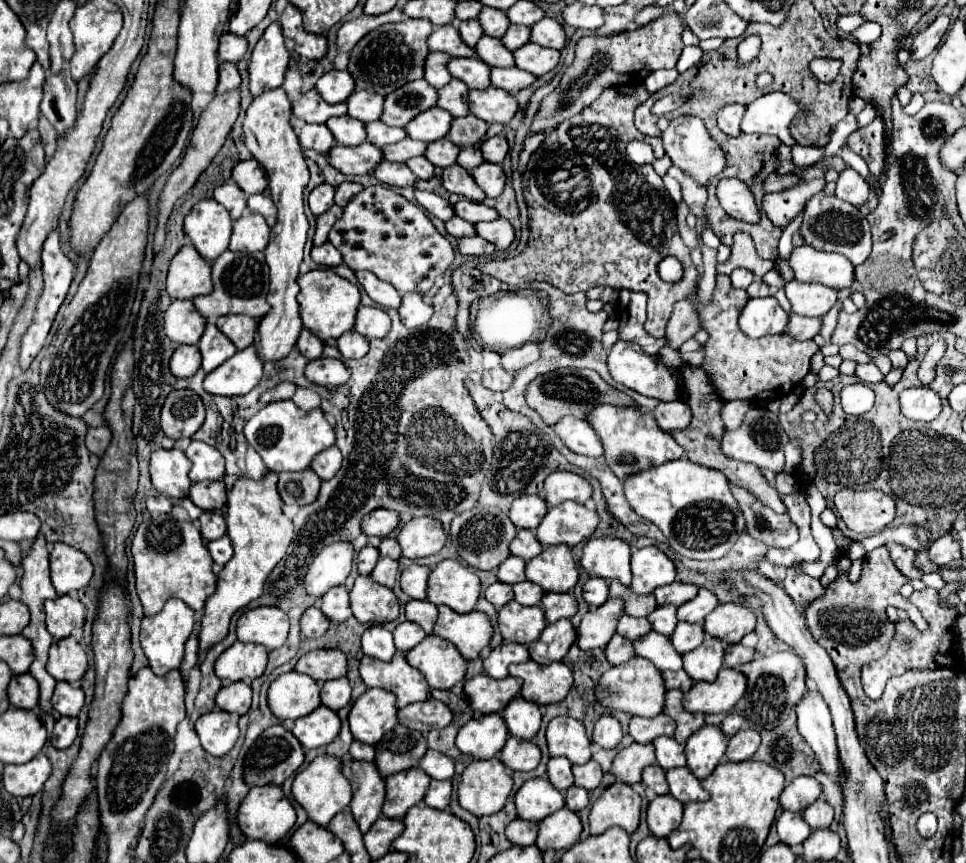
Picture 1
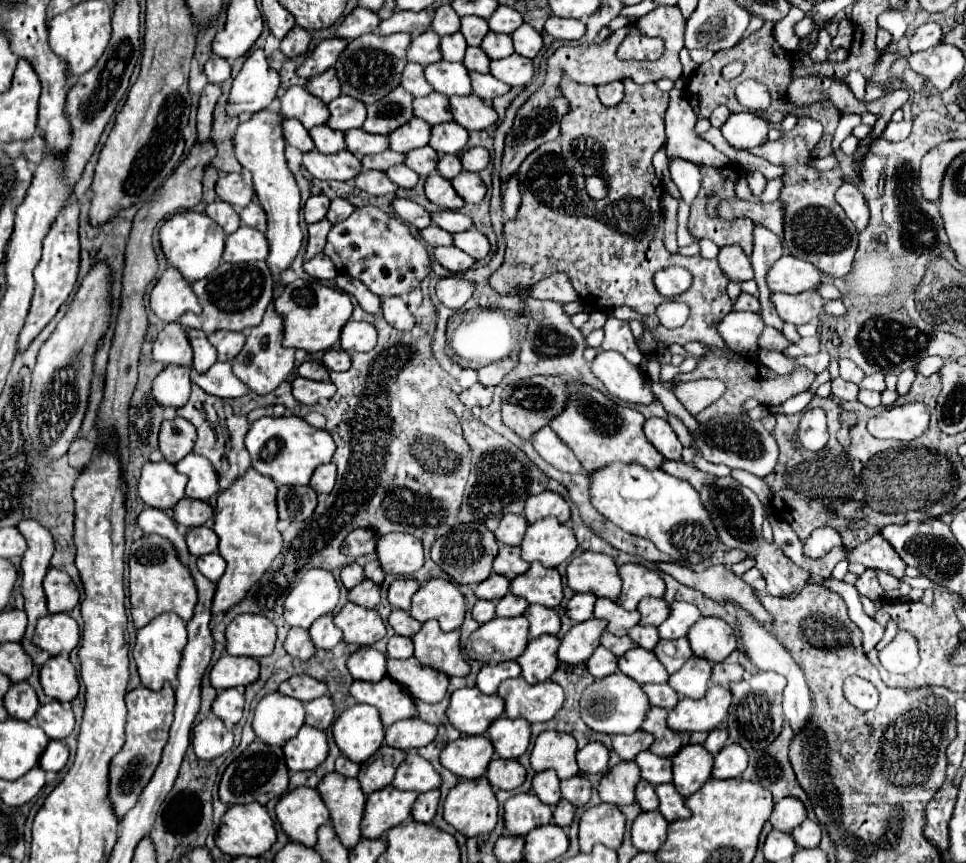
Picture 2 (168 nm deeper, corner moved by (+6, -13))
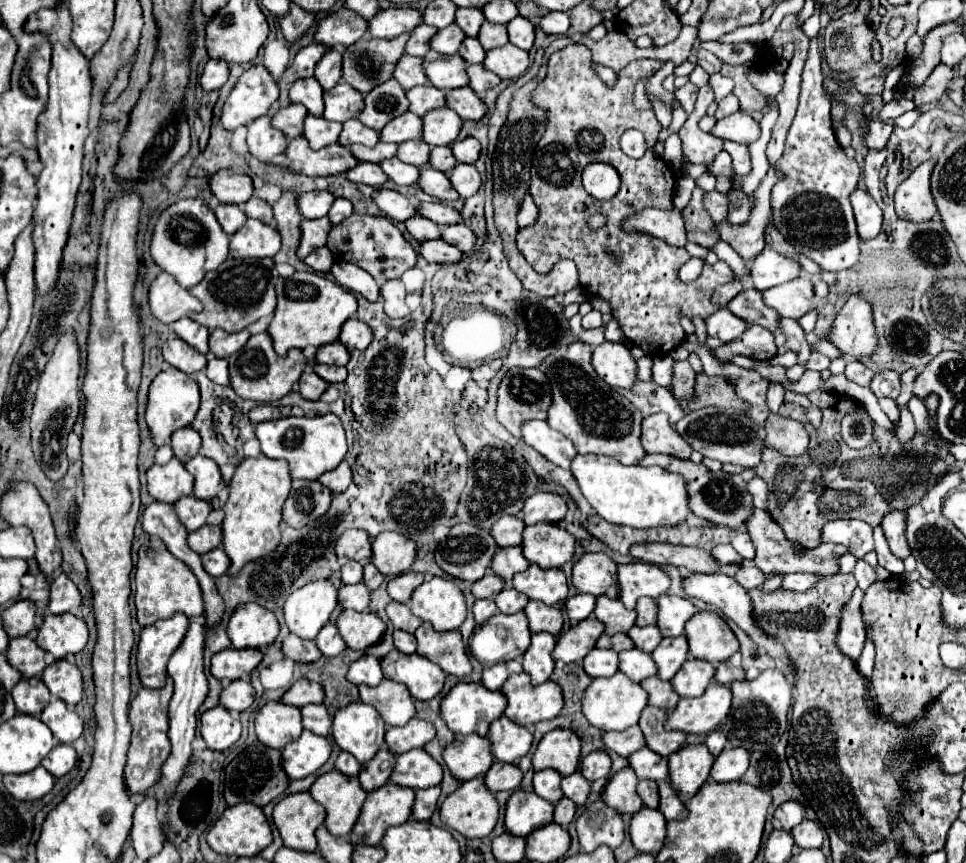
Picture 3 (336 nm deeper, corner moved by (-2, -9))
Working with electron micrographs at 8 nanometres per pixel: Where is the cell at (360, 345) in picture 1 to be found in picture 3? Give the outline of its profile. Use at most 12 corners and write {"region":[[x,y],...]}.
{"region":[[340,342],[320,346],[316,362],[346,366],[350,350]]}

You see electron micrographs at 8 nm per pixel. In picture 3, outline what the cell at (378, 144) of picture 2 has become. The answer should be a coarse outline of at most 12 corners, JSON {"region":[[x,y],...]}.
{"region":[[360,120],[344,122],[338,142],[376,146],[380,132]]}

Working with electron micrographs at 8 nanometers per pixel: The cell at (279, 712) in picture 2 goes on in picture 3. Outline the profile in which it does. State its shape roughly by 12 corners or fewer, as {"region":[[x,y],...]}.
{"region":[[270,700],[256,714],[256,736],[282,750],[300,738],[300,708]]}

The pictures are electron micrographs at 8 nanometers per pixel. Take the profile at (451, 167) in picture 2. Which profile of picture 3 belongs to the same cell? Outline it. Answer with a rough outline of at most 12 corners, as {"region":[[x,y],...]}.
{"region":[[436,146],[430,166],[448,174],[456,162],[450,146]]}

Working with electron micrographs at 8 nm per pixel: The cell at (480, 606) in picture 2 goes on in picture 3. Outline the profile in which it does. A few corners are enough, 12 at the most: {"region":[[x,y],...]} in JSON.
{"region":[[476,600],[472,612],[482,624],[498,612],[494,600]]}

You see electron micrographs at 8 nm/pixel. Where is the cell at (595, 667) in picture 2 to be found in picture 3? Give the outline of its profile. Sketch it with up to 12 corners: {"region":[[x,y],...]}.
{"region":[[594,648],[582,662],[592,678],[612,676],[618,670],[618,654]]}

